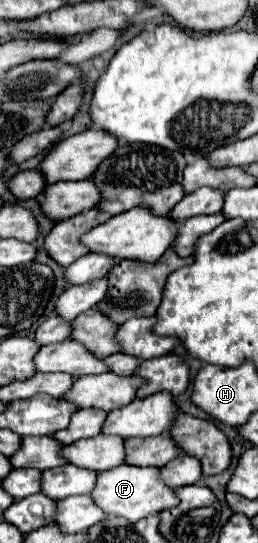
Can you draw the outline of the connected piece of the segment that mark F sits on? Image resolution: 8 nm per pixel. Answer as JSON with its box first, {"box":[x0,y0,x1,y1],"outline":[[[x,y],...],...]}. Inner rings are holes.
{"box":[91,464,179,522],"outline":[[[127,464],[97,474],[91,500],[95,500],[95,506],[103,508],[107,516],[121,516],[131,522],[137,522],[141,518],[147,518],[151,514],[157,514],[165,508],[173,508],[175,504],[179,504],[175,492],[159,480],[159,468],[141,468]]]}

